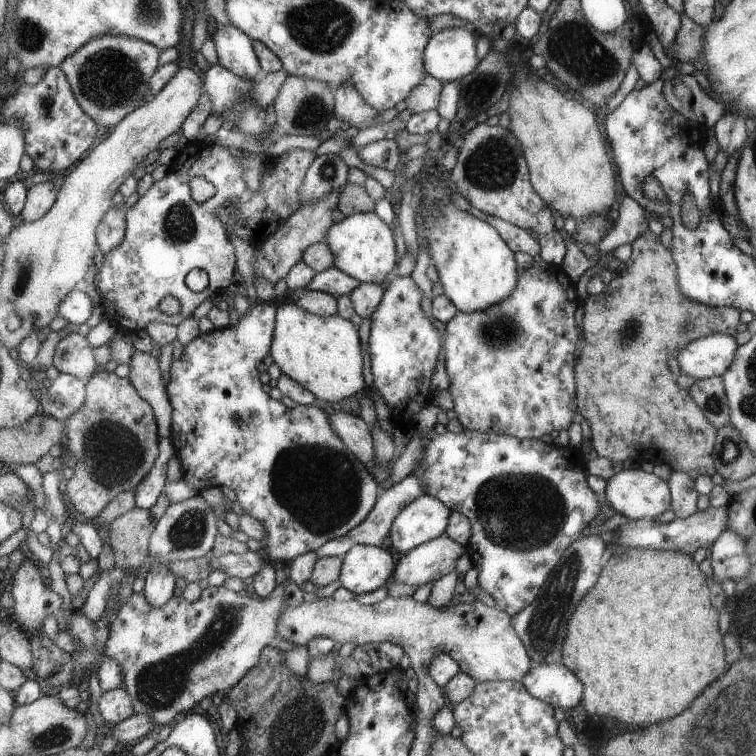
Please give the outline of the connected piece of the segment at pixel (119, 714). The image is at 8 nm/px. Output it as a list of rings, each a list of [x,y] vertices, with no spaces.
[[[120,687],[105,690],[97,698],[97,712],[105,722],[117,724],[124,721],[133,714],[131,696]]]

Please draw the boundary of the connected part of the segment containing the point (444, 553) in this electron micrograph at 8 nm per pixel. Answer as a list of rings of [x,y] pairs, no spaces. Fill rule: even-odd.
[[[445,535],[424,542],[415,549],[402,553],[401,558],[397,562],[397,568],[393,570],[393,582],[397,584],[407,584],[407,586],[419,586],[426,582],[433,582],[443,578],[445,574],[449,574],[455,568],[456,559],[461,556],[461,552],[465,552],[467,545],[453,542]]]

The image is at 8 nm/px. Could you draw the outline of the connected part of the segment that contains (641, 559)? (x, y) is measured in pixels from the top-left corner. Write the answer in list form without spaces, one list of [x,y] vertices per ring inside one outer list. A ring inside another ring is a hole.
[[[627,549],[612,555],[607,561],[603,561],[602,570],[594,581],[595,584],[587,590],[587,594],[575,606],[575,610],[567,622],[565,638],[561,645],[561,663],[583,684],[583,694],[581,694],[579,703],[587,713],[620,721],[629,729],[647,727],[658,721],[675,717],[683,710],[688,709],[696,701],[696,698],[716,681],[717,676],[721,677],[721,674],[724,674],[725,662],[723,662],[721,634],[717,632],[717,612],[709,604],[709,592],[705,586],[706,576],[701,574],[701,570],[697,566],[698,564],[691,560],[691,556],[670,549]]]

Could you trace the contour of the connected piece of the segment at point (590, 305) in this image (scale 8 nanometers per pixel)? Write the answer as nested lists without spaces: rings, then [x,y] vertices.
[[[647,228],[631,245],[631,255],[624,263],[626,268],[605,285],[603,292],[588,295],[582,304],[581,332],[585,342],[576,362],[577,408],[588,422],[591,446],[598,457],[607,458],[613,464],[627,458],[638,464],[645,461],[655,465],[666,462],[671,471],[685,472],[693,480],[700,475],[711,477],[716,473],[713,452],[717,428],[705,418],[704,411],[697,406],[692,396],[675,386],[675,376],[665,370],[665,356],[673,352],[675,360],[681,348],[711,333],[734,337],[735,326],[740,323],[740,310],[703,306],[685,298],[676,288],[677,270],[672,255],[661,245],[659,237]]]

